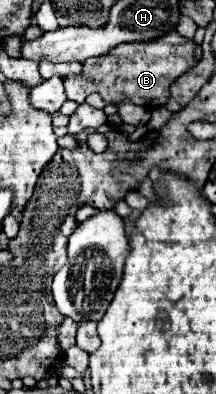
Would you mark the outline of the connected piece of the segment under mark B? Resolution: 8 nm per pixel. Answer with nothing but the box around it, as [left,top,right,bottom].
[65,33,197,107]

